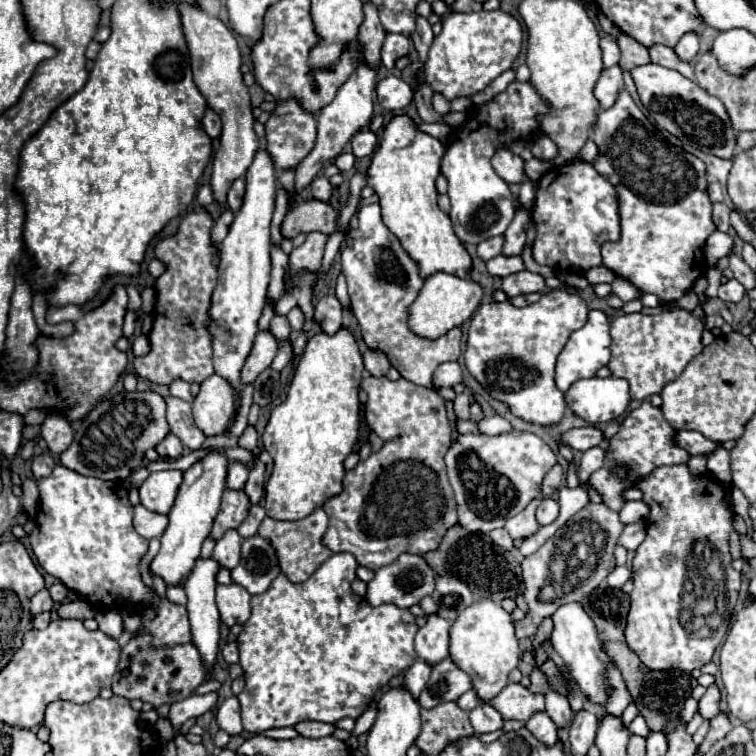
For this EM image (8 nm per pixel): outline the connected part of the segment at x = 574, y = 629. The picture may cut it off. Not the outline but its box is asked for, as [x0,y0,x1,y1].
[552,602,630,716]

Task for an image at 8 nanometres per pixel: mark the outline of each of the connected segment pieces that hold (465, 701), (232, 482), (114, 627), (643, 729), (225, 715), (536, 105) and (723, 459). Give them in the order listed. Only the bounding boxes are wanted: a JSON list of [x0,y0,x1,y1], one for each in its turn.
[[456,690,482,712],[226,464,248,490],[96,608,122,636],[628,714,651,738],[216,696,244,736],[440,80,548,244],[708,446,730,486]]

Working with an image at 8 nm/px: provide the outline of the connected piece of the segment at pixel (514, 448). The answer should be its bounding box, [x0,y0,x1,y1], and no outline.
[446,430,556,534]

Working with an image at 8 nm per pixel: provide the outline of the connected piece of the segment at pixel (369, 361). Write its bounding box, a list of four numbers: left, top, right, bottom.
[364,350,390,376]

